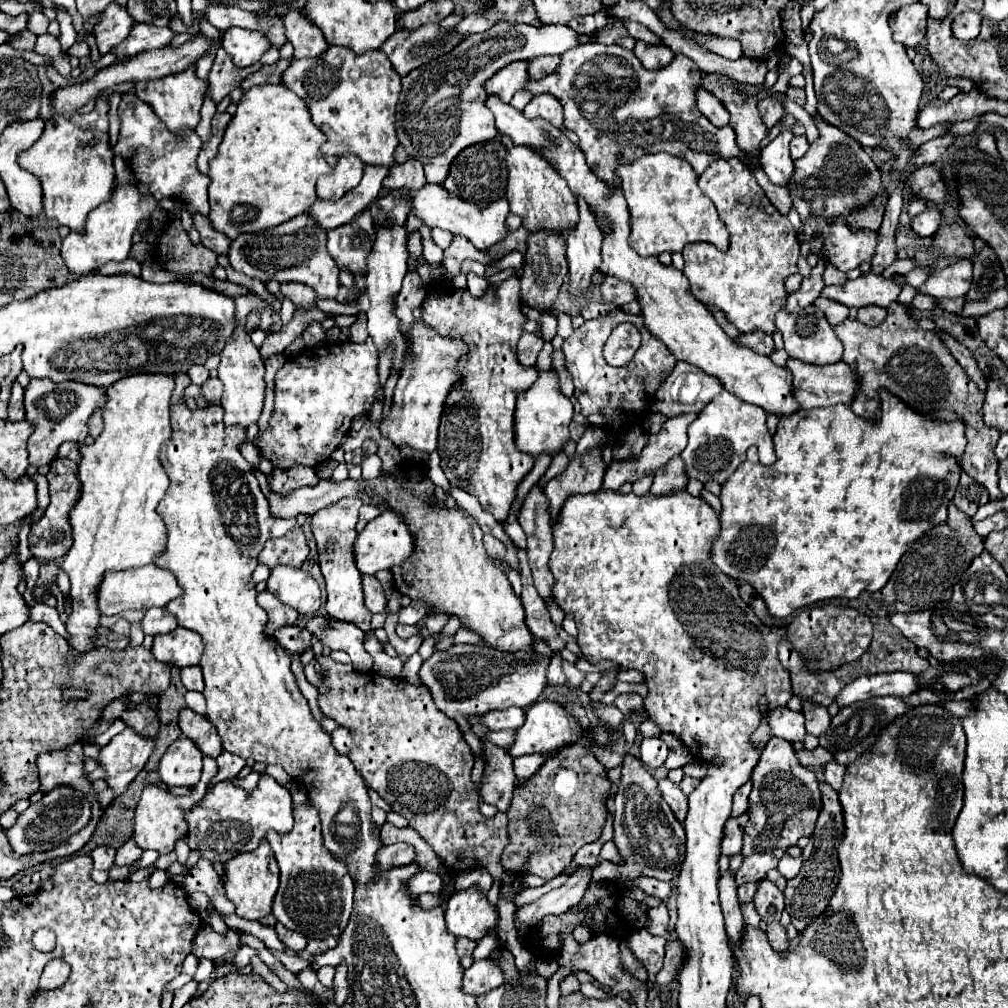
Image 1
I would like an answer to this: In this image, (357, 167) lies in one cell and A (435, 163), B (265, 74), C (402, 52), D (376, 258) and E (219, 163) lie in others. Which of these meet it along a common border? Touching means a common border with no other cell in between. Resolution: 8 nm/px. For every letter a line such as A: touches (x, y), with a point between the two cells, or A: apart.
A: apart
B: apart
C: apart
D: apart
E: touches (318, 178)

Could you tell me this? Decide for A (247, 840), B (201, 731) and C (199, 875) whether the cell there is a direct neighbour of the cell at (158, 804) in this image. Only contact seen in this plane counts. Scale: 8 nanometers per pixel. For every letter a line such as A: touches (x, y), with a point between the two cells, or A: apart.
A: touches (189, 809)
B: touches (209, 756)
C: apart

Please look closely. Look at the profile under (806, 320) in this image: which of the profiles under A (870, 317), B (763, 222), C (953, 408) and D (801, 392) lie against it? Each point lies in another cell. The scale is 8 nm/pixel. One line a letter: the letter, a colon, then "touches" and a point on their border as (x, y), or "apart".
A: apart
B: touches (774, 318)
C: touches (841, 342)
D: touches (814, 364)

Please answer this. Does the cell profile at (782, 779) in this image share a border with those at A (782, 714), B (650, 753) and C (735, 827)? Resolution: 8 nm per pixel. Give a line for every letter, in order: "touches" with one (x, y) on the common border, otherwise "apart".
A: touches (781, 738)
B: apart
C: touches (743, 832)

